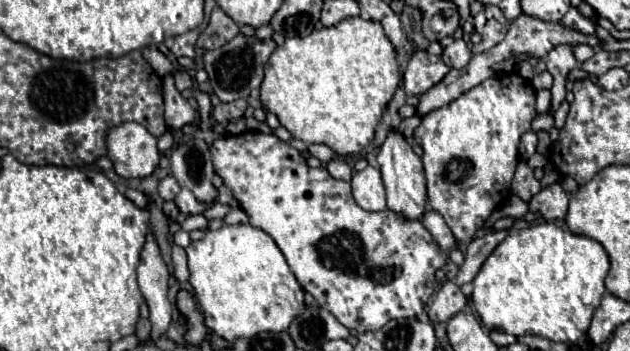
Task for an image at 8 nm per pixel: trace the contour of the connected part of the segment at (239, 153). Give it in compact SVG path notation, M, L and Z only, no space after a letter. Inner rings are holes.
M245 131L237 137L223 135L211 145L211 159L215 173L249 215L249 223L273 237L299 285L309 291L323 309L331 311L341 325L357 333L377 331L391 319L415 317L423 311L435 291L435 271L443 269L447 255L421 221L407 221L391 209L377 213L363 211L355 203L347 181L333 179L323 167L311 169L297 149L275 135L259 131Z

